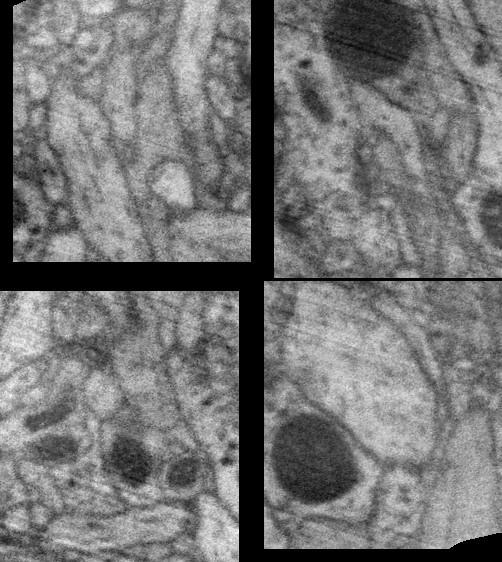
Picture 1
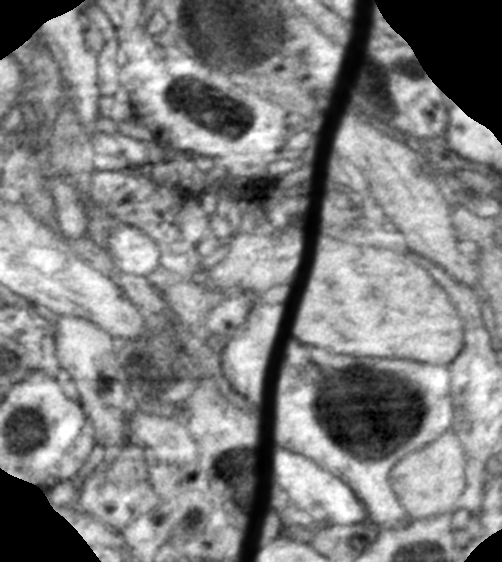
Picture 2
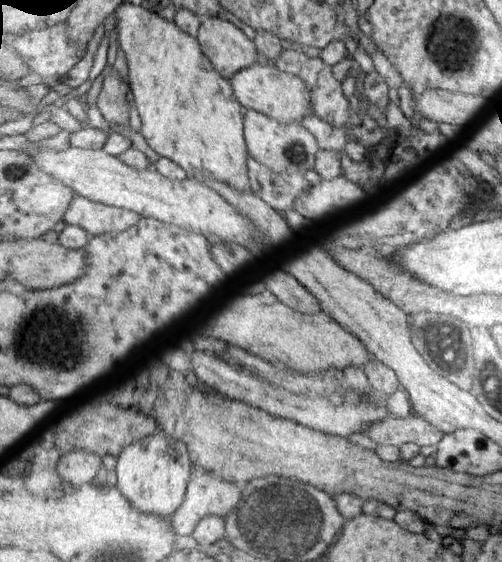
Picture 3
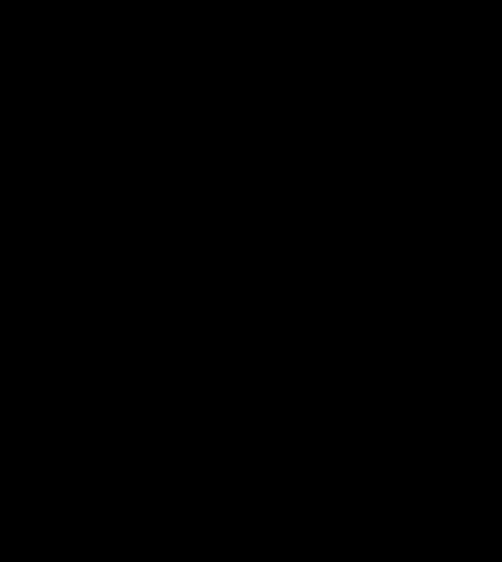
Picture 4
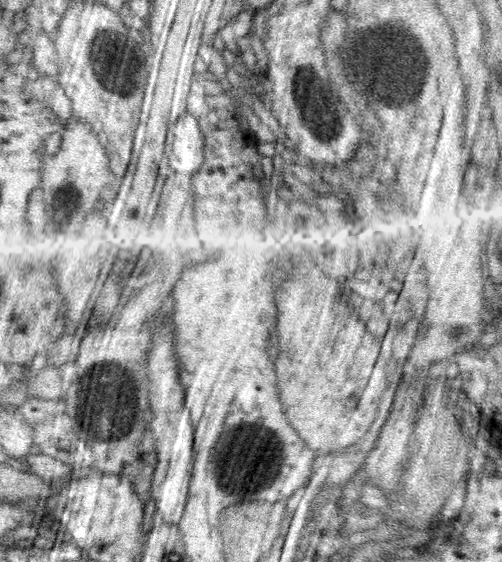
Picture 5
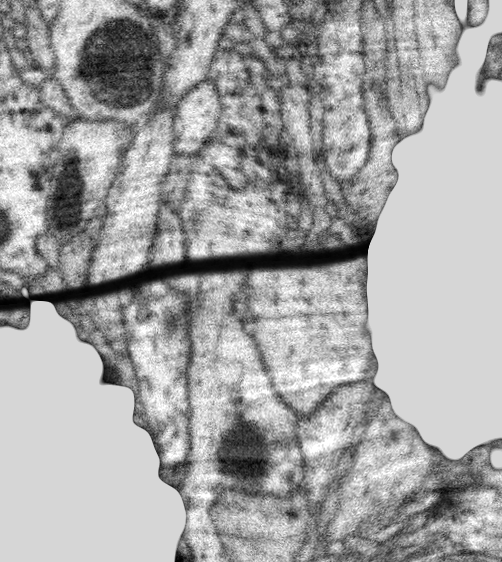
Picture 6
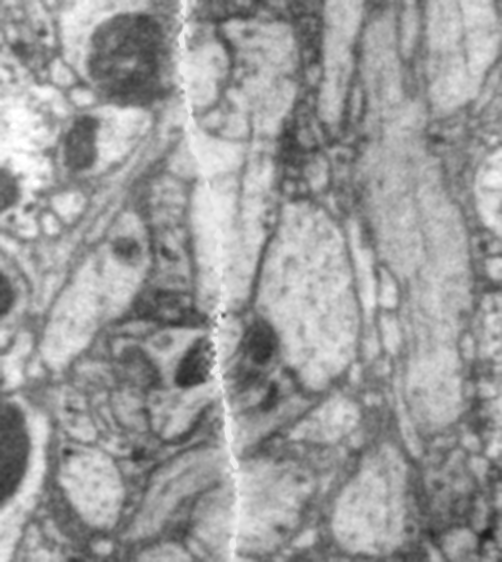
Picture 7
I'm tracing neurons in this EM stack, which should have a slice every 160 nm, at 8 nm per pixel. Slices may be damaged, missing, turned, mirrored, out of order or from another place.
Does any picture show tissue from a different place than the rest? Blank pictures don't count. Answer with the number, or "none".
3

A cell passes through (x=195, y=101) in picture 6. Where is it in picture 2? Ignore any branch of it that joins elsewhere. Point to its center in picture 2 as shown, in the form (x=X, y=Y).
(x=136, y=253)

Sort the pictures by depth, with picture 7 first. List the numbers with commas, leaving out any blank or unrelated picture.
7, 6, 5, 2, 1

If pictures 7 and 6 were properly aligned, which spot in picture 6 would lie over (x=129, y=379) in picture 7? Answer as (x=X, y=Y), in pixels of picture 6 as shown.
(x=120, y=334)

